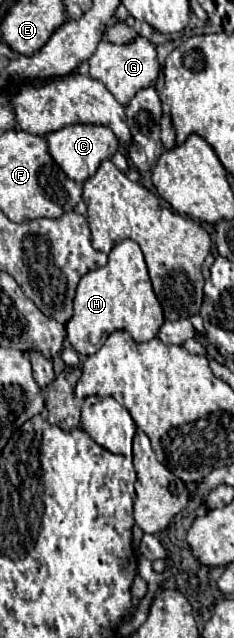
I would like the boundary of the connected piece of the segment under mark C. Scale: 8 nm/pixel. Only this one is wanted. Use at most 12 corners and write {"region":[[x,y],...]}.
{"region":[[103,125],[49,133],[49,153],[75,183],[119,149]]}

